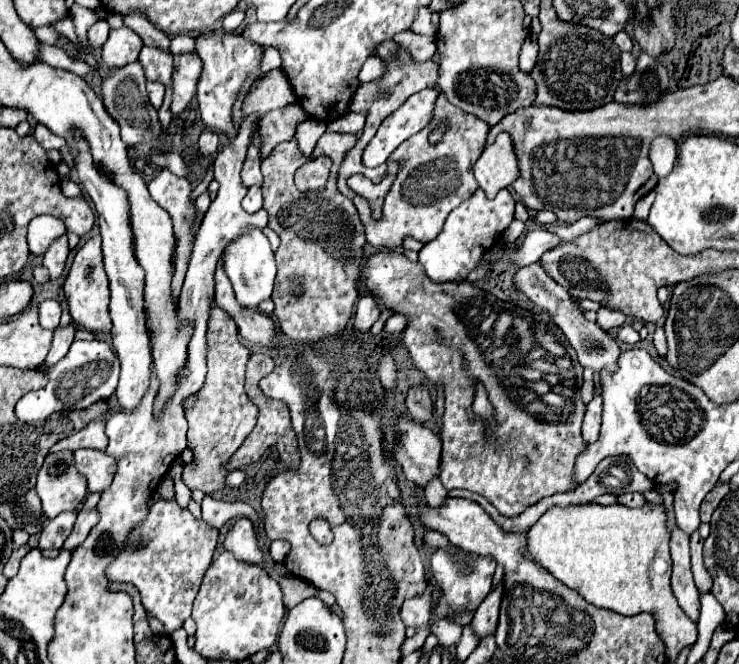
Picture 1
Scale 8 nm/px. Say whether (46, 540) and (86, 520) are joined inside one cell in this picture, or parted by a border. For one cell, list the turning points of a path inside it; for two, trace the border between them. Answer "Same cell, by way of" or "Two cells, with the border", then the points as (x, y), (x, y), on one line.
Two cells, with the border (63, 548), (66, 539), (68, 539), (68, 537), (72, 534), (73, 528), (75, 527), (75, 522), (77, 516), (79, 515), (79, 510)

